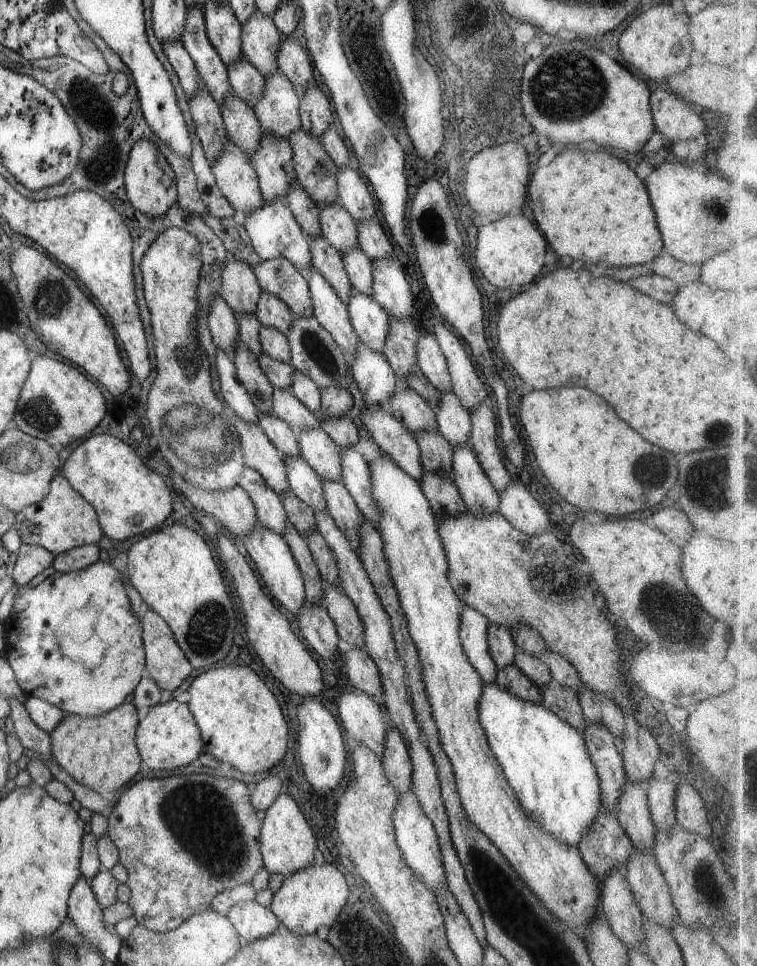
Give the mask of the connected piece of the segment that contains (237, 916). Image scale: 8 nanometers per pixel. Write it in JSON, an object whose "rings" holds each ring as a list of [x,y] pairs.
{"rings":[[[238,902],[230,908],[227,917],[244,945],[272,934],[281,923],[270,907],[257,902]]]}

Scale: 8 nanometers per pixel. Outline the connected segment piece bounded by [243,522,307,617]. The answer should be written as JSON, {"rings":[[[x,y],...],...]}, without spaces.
{"rings":[[[257,522],[256,526],[252,528],[252,532],[248,536],[244,536],[243,545],[247,550],[246,554],[252,560],[252,564],[256,566],[256,572],[260,574],[260,580],[268,588],[270,596],[297,617],[300,608],[307,604],[306,592],[298,563],[292,556],[284,537],[260,526],[260,523]]]}

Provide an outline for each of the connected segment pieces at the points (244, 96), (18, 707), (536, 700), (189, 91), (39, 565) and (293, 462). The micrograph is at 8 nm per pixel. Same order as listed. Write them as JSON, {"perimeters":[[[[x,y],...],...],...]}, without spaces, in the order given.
{"perimeters":[[[[241,57],[227,66],[227,75],[234,96],[254,108],[264,90],[265,80],[262,74],[245,57]]],[[[12,698],[9,702],[14,730],[18,740],[24,746],[25,750],[40,755],[43,758],[52,759],[51,736],[45,730],[42,730],[33,720],[28,716],[28,711],[16,698]]],[[[515,664],[506,666],[504,670],[498,669],[498,676],[496,676],[496,684],[519,696],[526,702],[532,702],[532,704],[542,704],[541,690],[526,676],[522,674],[520,669]]],[[[181,40],[164,42],[162,49],[174,69],[177,82],[182,87],[186,98],[198,96],[202,81],[199,78],[196,65],[184,49]]],[[[23,543],[17,550],[17,561],[12,571],[15,584],[27,586],[34,576],[50,568],[54,559],[55,554],[48,552],[45,548]]],[[[302,457],[285,458],[286,478],[292,494],[312,510],[327,510],[323,480]]]]}

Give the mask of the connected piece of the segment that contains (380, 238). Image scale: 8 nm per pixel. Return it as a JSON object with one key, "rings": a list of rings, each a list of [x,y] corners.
{"rings":[[[368,218],[357,222],[359,247],[370,257],[370,260],[382,260],[394,255],[394,249],[386,230],[377,218]]]}

